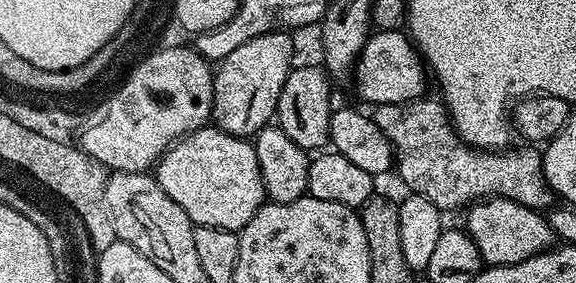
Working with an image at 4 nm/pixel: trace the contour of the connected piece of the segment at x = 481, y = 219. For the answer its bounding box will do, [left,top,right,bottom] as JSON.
[464,196,555,265]

